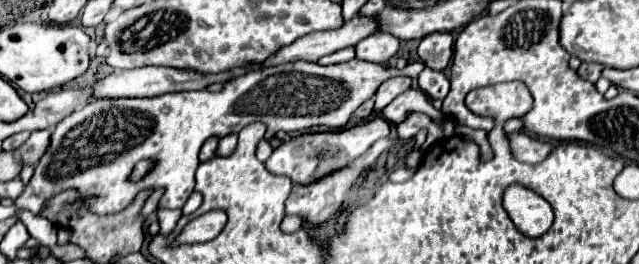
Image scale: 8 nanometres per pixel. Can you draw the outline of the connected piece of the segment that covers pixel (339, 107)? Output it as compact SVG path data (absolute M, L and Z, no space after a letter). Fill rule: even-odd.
M358 58L332 66L292 62L232 78L220 92L198 90L172 92L156 98L94 100L56 126L50 148L38 162L30 184L16 198L16 206L40 214L44 200L52 194L78 188L92 212L116 214L124 210L140 190L166 188L160 208L178 210L194 192L194 174L200 164L198 152L208 136L224 138L230 132L240 132L250 122L264 122L268 126L266 140L278 130L298 132L312 126L342 128L348 124L354 110L376 94L384 80L400 74L416 78L422 68L422 61L410 62L400 70ZM140 160L156 160L156 168L152 168L144 180L130 180L132 168Z

